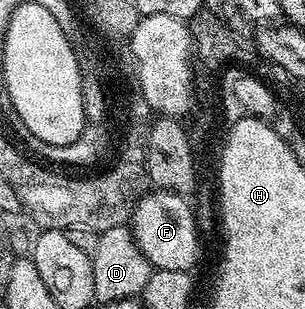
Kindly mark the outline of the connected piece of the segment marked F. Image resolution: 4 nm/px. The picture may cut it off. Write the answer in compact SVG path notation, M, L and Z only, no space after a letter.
M155 188L150 192L144 193L135 203L129 219L129 229L135 237L137 248L141 248L141 252L156 270L173 268L194 271L194 266L199 262L201 233L195 223L192 203L184 195L174 194L171 190Z

